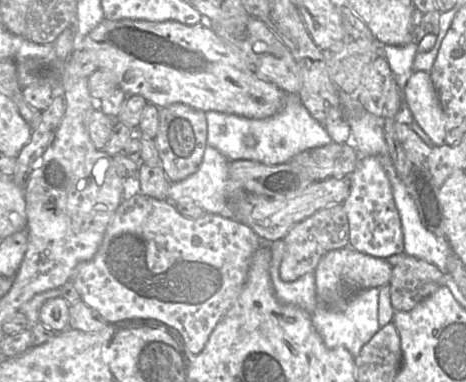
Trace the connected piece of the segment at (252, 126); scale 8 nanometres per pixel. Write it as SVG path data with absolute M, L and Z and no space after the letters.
M286 93L281 110L264 119L249 119L216 111L205 113L208 145L229 160L254 160L276 165L289 162L307 149L333 142L325 127L309 113L298 94Z

